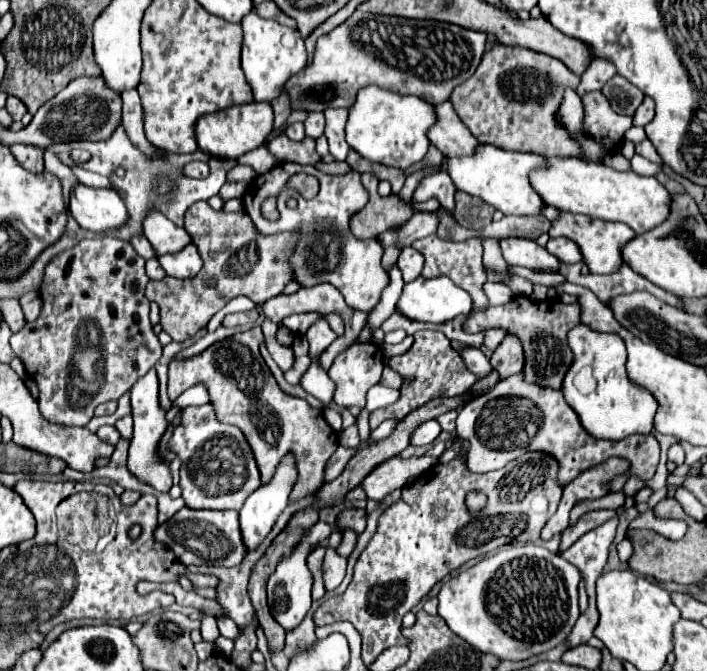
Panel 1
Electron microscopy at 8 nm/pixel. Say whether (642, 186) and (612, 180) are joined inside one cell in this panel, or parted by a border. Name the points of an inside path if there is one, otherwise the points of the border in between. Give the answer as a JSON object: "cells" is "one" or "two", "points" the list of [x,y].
{"cells":"one","points":[[627,182]]}

